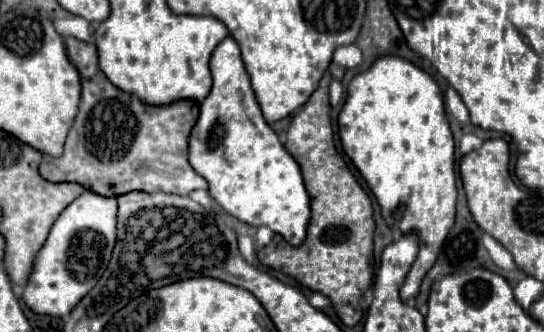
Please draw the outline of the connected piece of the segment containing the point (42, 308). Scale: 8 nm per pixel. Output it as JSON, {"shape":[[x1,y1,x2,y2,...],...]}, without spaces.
{"shape":[[86,190,54,222,44,248,38,252,30,282,24,288,24,302,36,314,68,316,104,274,116,244,116,198]]}

